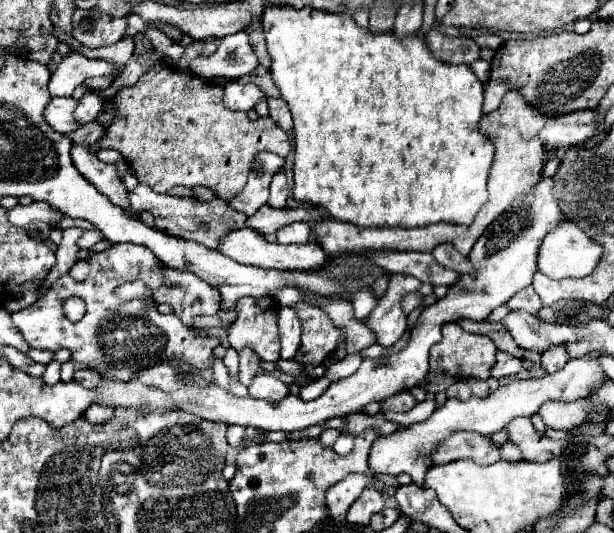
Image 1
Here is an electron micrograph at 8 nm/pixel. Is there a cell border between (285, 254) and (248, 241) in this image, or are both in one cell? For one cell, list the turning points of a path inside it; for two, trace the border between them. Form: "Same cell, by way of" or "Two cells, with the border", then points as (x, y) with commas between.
Same cell, by way of (267, 254)

